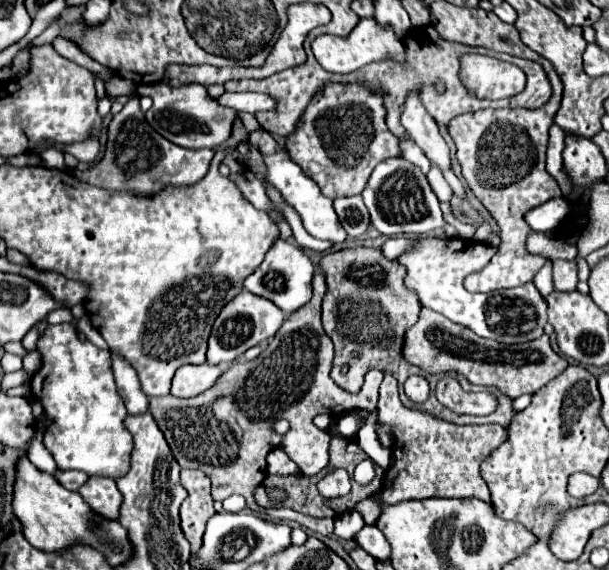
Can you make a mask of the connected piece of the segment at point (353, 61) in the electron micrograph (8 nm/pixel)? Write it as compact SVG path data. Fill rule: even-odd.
M374 17L362 19L348 37L338 37L338 35L316 37L312 43L312 49L314 49L318 63L326 71L334 71L334 73L350 73L372 61L380 61L380 59L388 59L388 57L394 61L404 61L402 41L394 35L394 31L382 31L382 27L378 27L378 23L374 23Z

